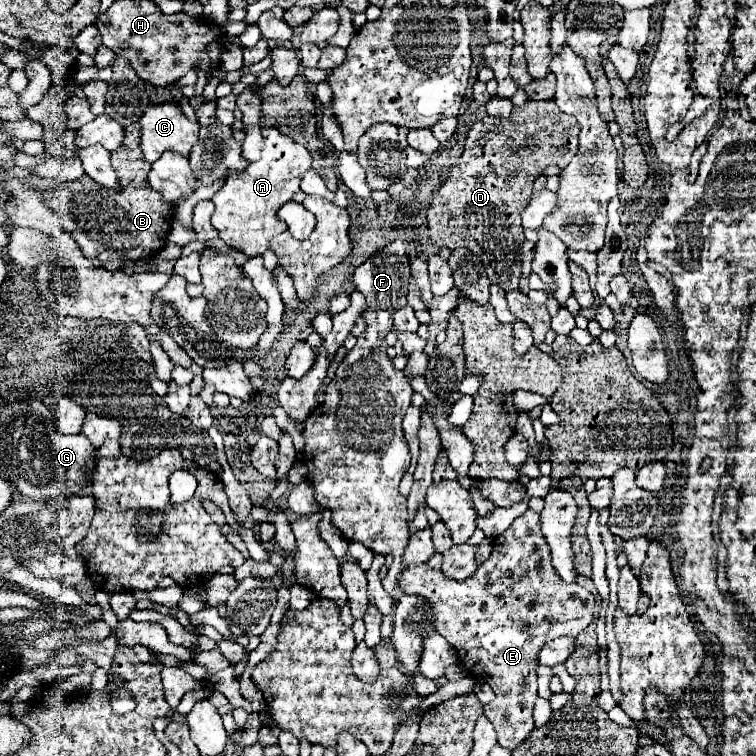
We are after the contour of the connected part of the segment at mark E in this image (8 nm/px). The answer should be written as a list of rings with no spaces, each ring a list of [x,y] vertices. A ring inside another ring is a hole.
[[[528,510],[524,512],[524,516],[516,518],[512,526],[494,540],[492,556],[468,580],[456,582],[452,578],[446,578],[440,570],[430,568],[428,564],[416,564],[416,566],[406,566],[400,572],[398,588],[402,590],[402,594],[420,596],[426,600],[428,606],[432,606],[430,620],[434,628],[456,648],[458,658],[464,664],[464,668],[470,672],[470,676],[474,676],[478,682],[490,684],[490,688],[496,694],[496,700],[484,706],[484,716],[494,724],[494,730],[498,734],[498,744],[508,750],[514,750],[520,742],[528,738],[528,734],[534,728],[532,708],[534,702],[538,700],[536,656],[540,648],[556,636],[578,636],[578,632],[584,630],[594,620],[594,610],[596,610],[596,600],[586,588],[582,588],[576,582],[568,584],[560,580],[560,576],[552,568],[550,548],[546,546],[546,540],[540,532],[540,516]]]

